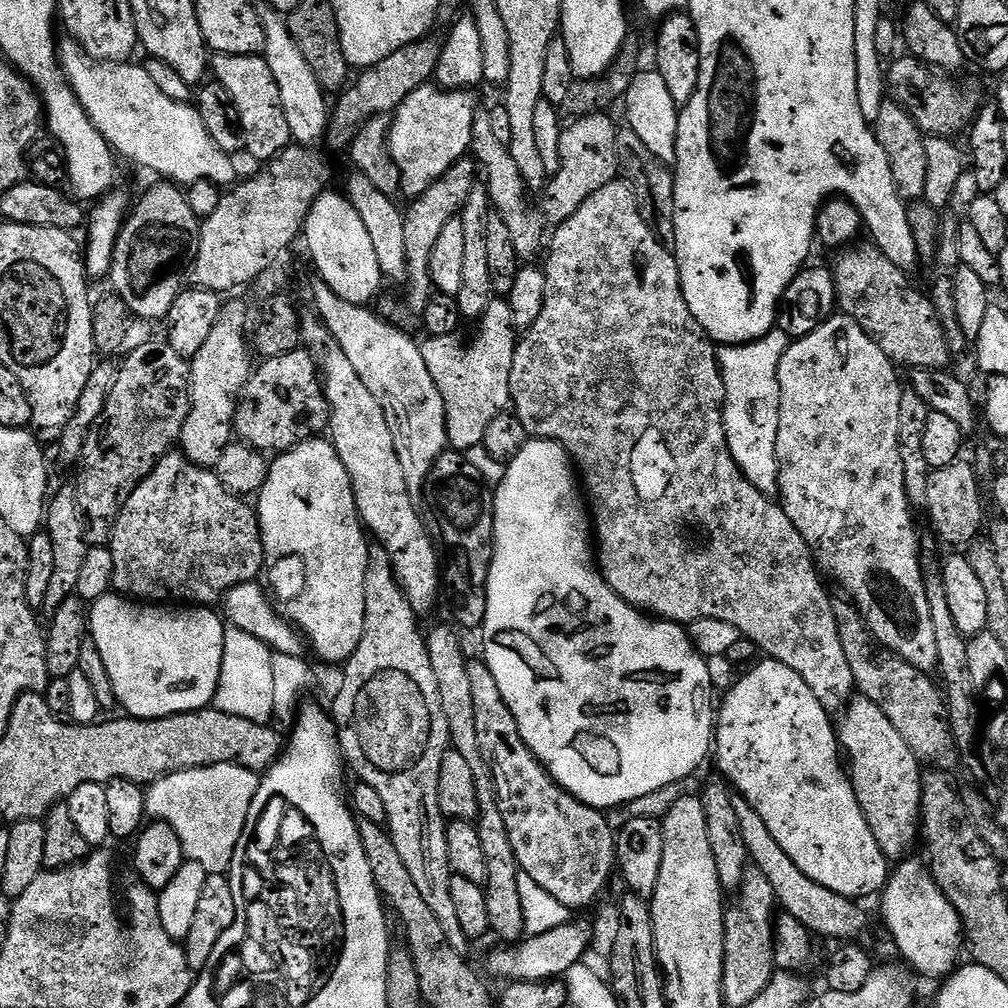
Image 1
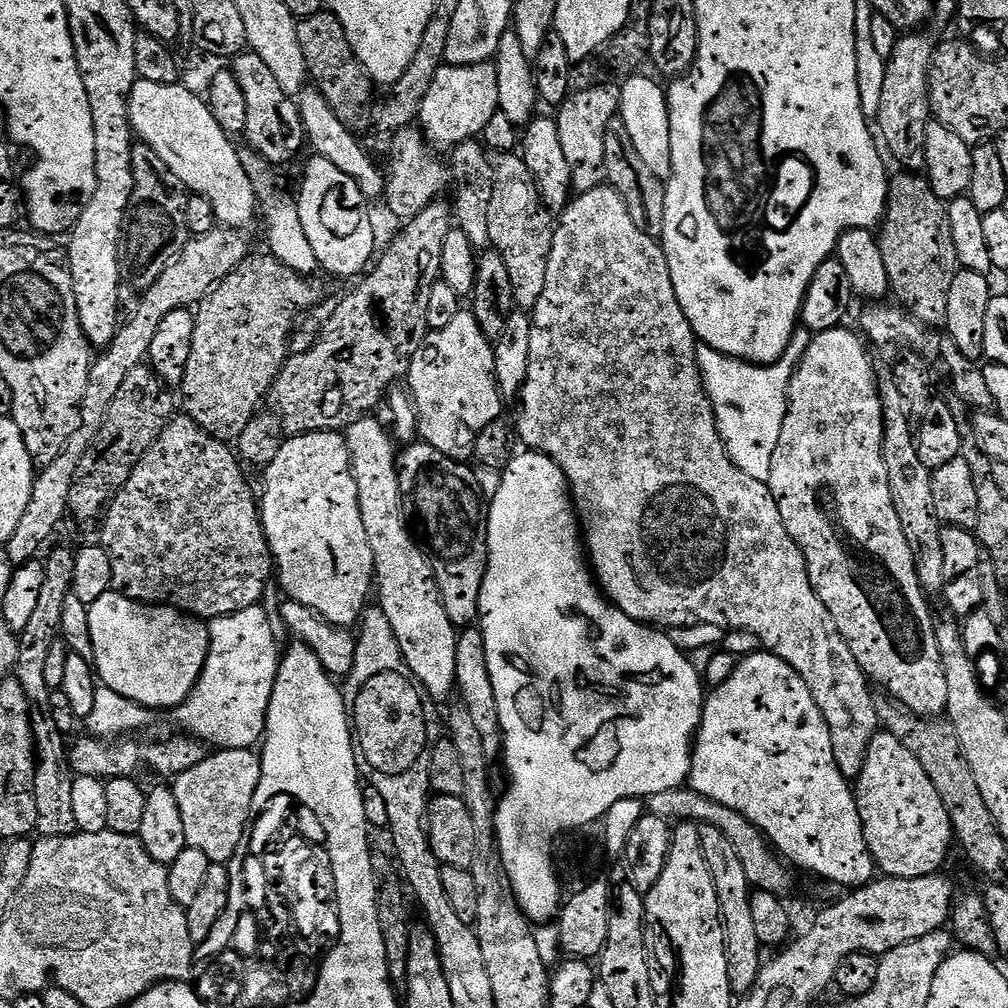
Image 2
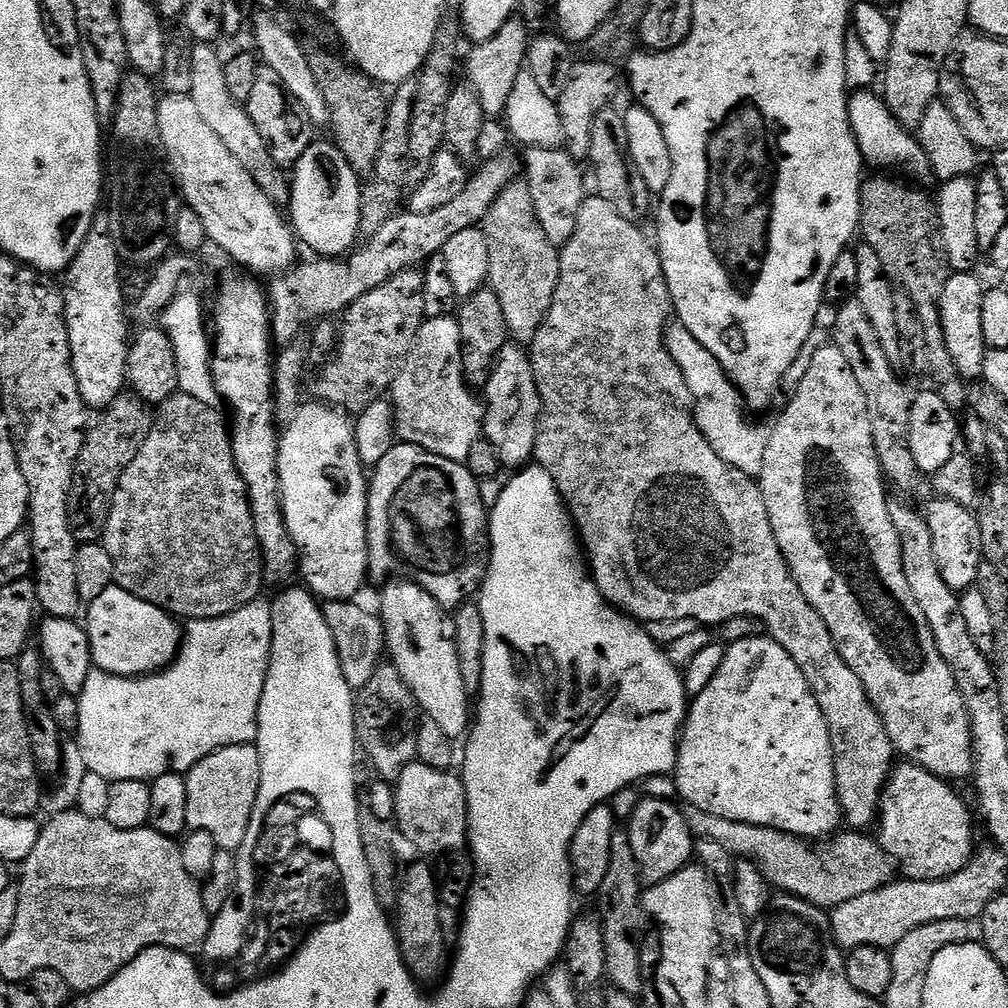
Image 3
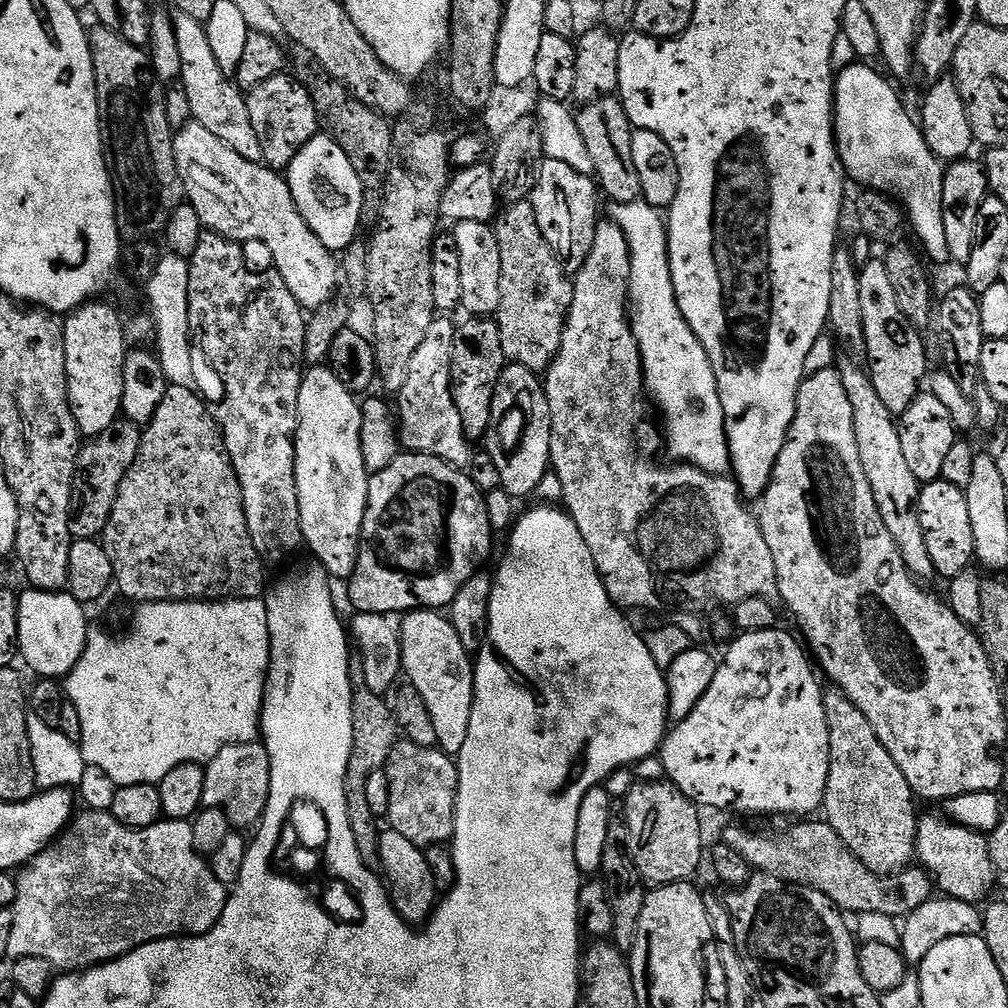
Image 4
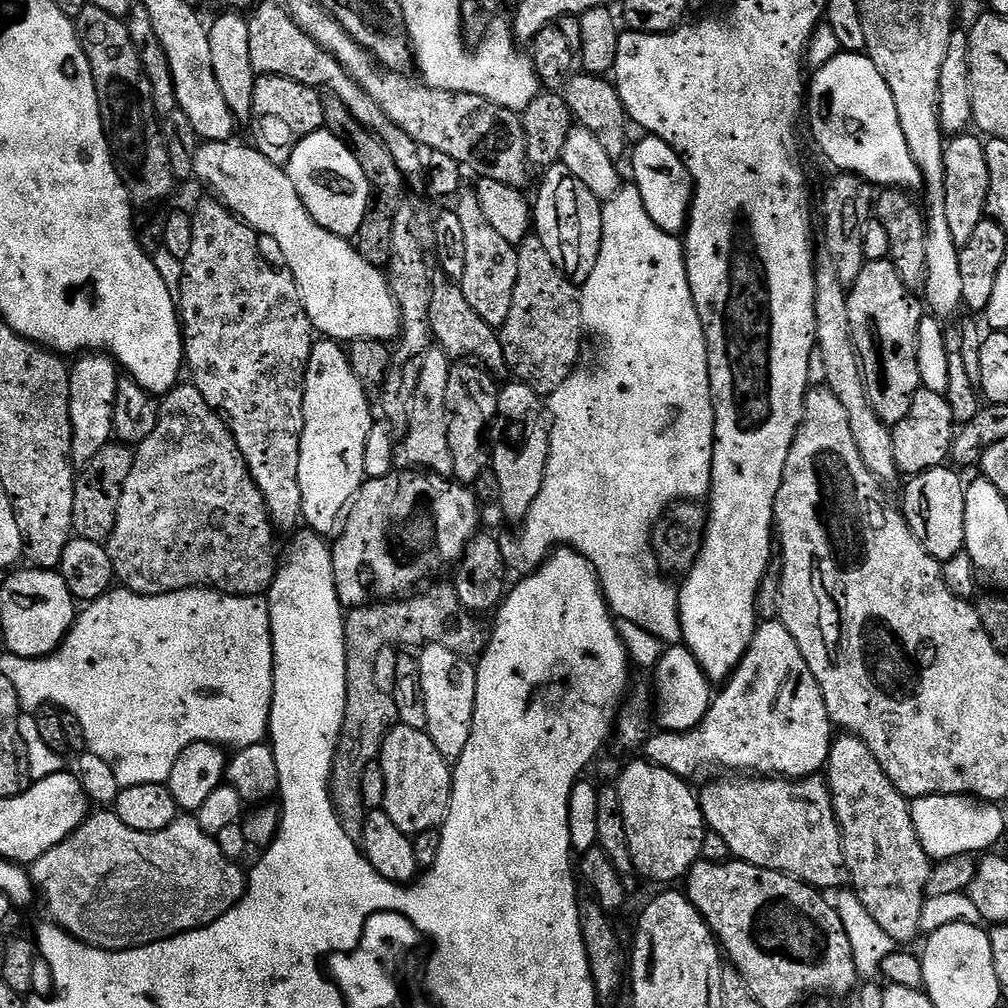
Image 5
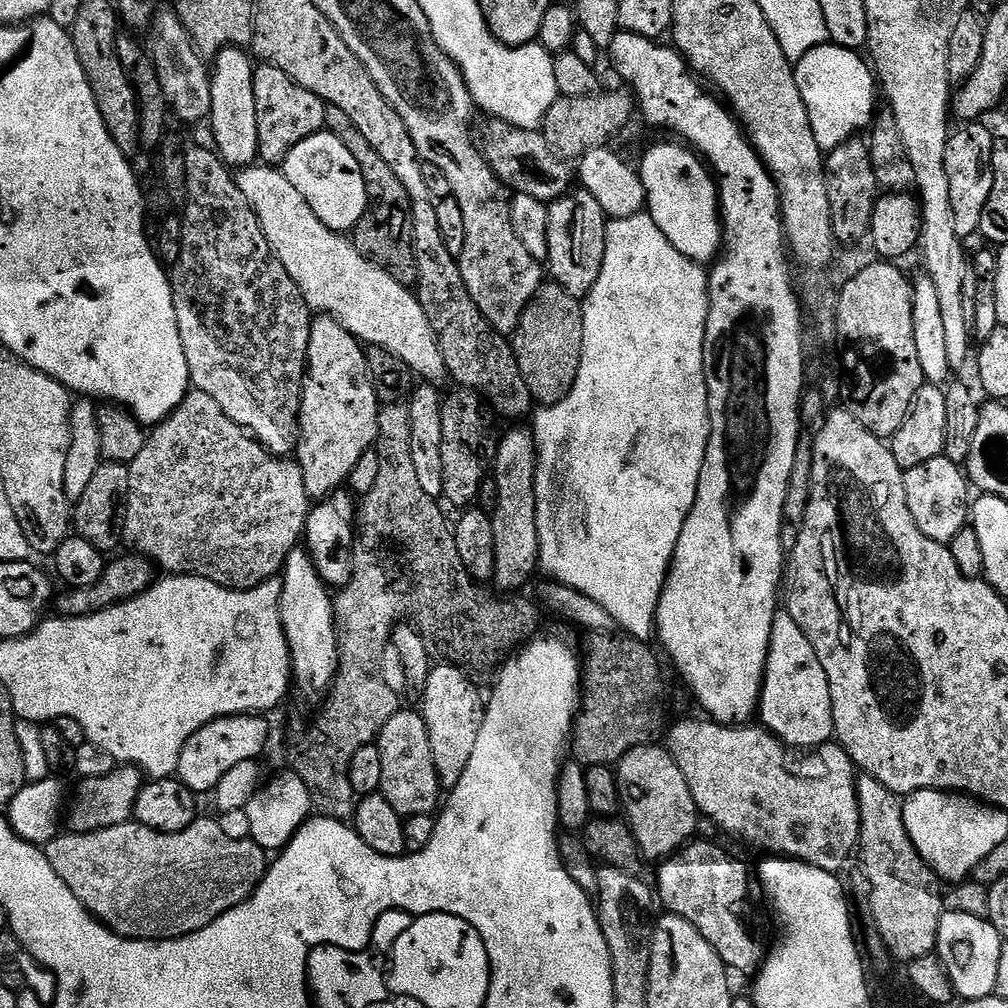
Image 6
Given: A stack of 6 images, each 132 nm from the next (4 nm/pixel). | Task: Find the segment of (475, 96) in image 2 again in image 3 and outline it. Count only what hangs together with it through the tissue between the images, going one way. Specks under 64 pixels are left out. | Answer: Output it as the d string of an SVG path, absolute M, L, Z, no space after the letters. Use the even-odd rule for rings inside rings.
M513 18L506 22L506 26L502 26L502 30L498 30L498 34L494 34L494 38L490 38L484 44L475 45L467 53L462 64L463 75L464 72L468 75L467 83L478 94L482 110L489 117L500 118L507 113L514 81L526 68L529 39L530 32L523 20Z

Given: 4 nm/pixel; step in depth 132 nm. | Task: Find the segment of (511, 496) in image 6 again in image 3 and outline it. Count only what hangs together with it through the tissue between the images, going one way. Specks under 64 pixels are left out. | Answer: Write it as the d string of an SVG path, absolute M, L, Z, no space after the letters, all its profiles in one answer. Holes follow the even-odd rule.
M508 342L497 354L488 383L482 388L482 396L486 401L483 439L491 442L494 450L498 450L498 458L505 469L523 469L536 455L540 395L534 378L531 355L521 345Z

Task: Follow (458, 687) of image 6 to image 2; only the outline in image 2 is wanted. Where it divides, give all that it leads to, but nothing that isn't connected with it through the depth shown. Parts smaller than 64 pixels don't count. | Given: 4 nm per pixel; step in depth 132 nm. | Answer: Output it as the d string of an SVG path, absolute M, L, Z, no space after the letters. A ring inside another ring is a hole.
M364 414L359 418L351 421L346 428L346 439L348 441L348 453L352 459L352 473L354 474L354 482L358 486L358 502L360 503L360 513L362 514L362 526L366 526L366 538L370 538L370 554L374 554L374 566L376 567L374 573L374 584L378 589L378 596L380 592L380 600L378 600L379 608L384 611L386 618L390 621L390 630L394 630L394 638L398 638L398 646L404 655L404 661L410 670L414 670L414 674L418 678L418 682L423 688L432 696L432 699L437 702L443 702L448 695L453 695L456 692L456 638L458 629L455 624L450 622L448 612L444 609L444 602L442 593L440 591L440 583L436 580L436 572L432 569L432 561L422 549L416 545L416 540L412 537L412 532L408 529L408 520L404 517L406 512L406 505L404 502L404 495L402 494L402 486L400 485L400 469L398 467L398 448L394 443L393 437L390 435L389 429L384 428L375 420L375 415Z

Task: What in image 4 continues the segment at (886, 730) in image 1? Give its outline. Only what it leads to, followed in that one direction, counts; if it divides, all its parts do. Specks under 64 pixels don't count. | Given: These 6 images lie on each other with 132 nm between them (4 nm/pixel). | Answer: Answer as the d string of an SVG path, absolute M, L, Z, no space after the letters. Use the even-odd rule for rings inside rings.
M943 815L940 816L919 817L916 825L916 854L919 863L943 895L967 904L979 905L980 899L998 884L988 836L983 832L963 828L961 824L951 823Z

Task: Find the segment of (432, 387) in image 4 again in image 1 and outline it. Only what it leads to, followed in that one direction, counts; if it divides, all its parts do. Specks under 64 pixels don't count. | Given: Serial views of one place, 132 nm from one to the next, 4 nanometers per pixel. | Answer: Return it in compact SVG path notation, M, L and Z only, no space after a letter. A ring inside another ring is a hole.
M507 299L491 300L475 328L476 337L469 344L463 344L456 334L428 336L426 342L420 344L422 359L426 361L430 378L434 378L434 386L438 386L438 394L442 394L446 406L449 445L461 454L471 453L471 448L479 449L490 422L494 422L498 414L509 411L512 403L510 370L514 370L518 333Z

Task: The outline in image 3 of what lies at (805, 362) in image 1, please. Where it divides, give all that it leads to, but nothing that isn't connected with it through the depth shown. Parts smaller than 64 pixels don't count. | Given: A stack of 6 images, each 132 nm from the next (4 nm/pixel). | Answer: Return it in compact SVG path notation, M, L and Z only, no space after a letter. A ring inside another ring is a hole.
M834 346L828 348L817 347L814 358L810 362L810 370L806 370L806 378L795 385L792 401L784 408L784 413L776 420L776 425L771 425L766 446L766 458L762 458L762 470L758 477L760 489L764 491L766 498L766 510L770 514L770 526L774 530L774 538L786 558L786 562L792 571L792 577L798 582L802 594L806 594L806 602L822 614L822 622L830 630L834 642L838 646L838 654L858 674L862 680L862 686L866 686L866 694L869 702L878 710L882 722L886 726L886 734L890 734L890 742L897 753L900 752L905 761L922 766L930 774L934 774L939 780L957 782L973 775L974 757L972 754L972 723L968 720L968 711L964 705L962 694L954 682L954 674L950 666L938 654L938 646L934 642L934 634L928 629L928 623L922 618L922 610L918 610L918 602L914 602L914 594L910 594L910 585L906 582L906 574L902 566L902 546L898 542L898 533L894 530L894 522L890 522L889 489L886 487L884 471L880 469L878 454L874 450L874 438L870 434L870 414L866 410L866 398L858 387L858 381L854 379L854 370L850 370L846 357L842 350Z

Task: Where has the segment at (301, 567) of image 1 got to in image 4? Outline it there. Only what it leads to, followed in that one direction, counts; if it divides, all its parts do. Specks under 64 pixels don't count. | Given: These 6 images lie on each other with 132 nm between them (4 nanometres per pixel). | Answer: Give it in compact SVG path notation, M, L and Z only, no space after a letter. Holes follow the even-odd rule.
M312 366L301 375L300 393L298 394L298 414L300 421L296 427L296 481L298 482L298 510L302 518L302 534L304 544L313 552L315 563L321 564L328 571L329 577L336 576L341 582L347 581L351 577L354 566L356 565L356 555L360 549L360 531L362 522L366 514L368 505L368 481L370 474L362 462L362 446L360 445L360 431L362 430L362 414L360 413L361 401L342 382L338 382L338 374L334 374L332 369L327 366Z

